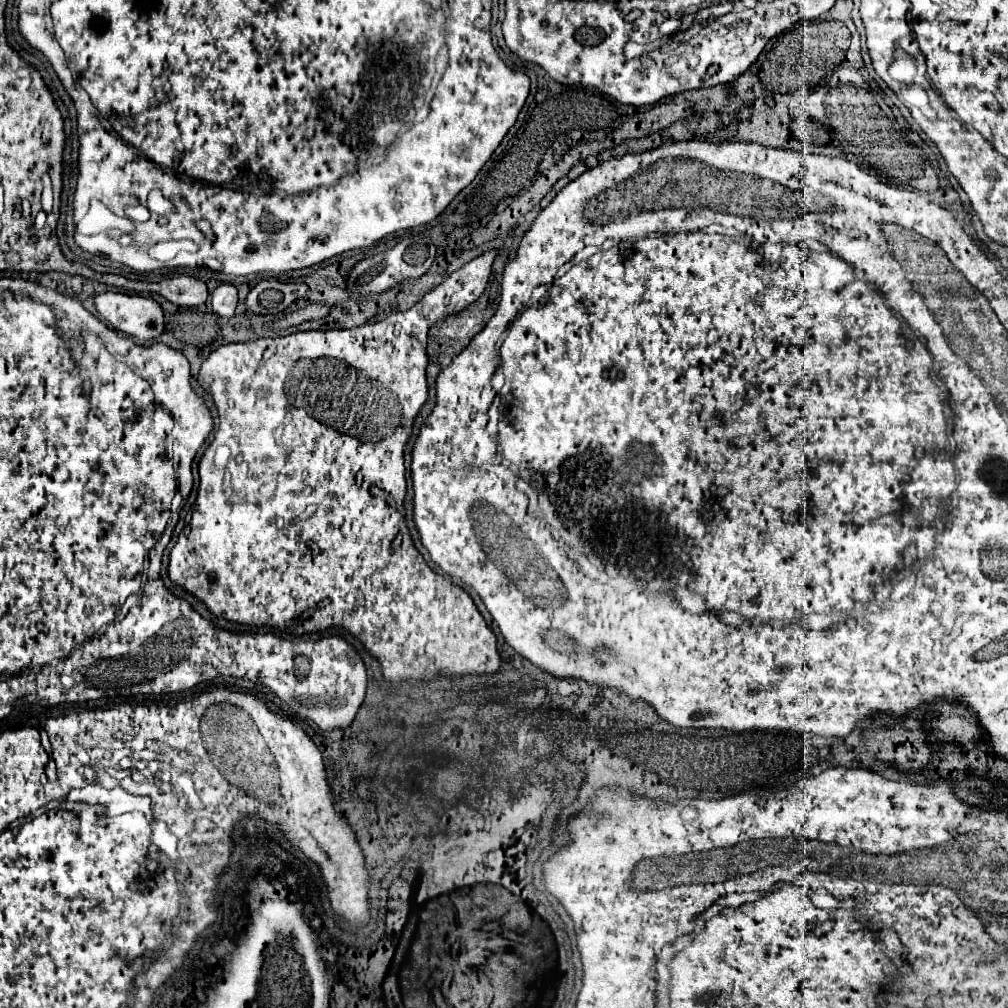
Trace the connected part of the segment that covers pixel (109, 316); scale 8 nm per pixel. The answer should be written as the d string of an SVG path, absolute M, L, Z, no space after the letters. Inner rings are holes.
M102 293L94 299L98 313L118 331L136 339L156 339L164 331L164 311L150 299L124 293Z

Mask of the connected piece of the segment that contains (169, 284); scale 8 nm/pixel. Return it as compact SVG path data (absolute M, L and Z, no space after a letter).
M188 275L162 279L157 283L150 283L150 285L154 286L151 293L157 293L180 307L198 307L209 297L209 291L204 285L204 281Z

